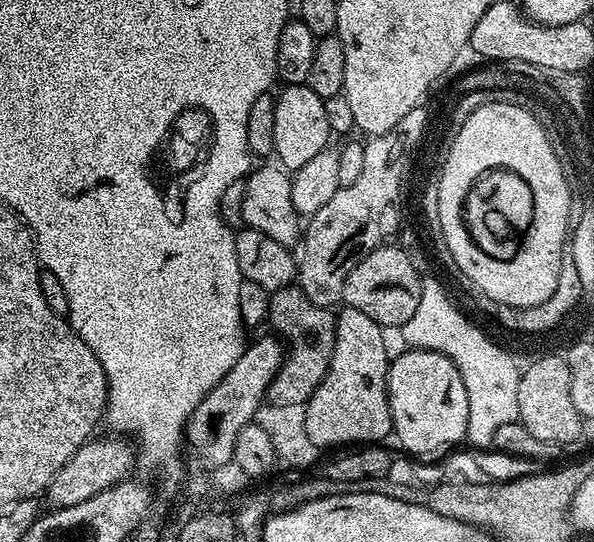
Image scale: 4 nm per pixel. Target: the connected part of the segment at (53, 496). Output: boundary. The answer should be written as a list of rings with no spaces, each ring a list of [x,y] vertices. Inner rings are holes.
[[[108,436],[112,438],[93,437],[84,443],[62,468],[50,480],[46,491],[48,506],[54,510],[70,508],[74,504],[82,504],[82,500],[90,500],[90,496],[98,496],[106,488],[116,486],[119,482],[129,477],[128,472],[132,468],[135,458],[138,458],[133,443],[124,436]]]

